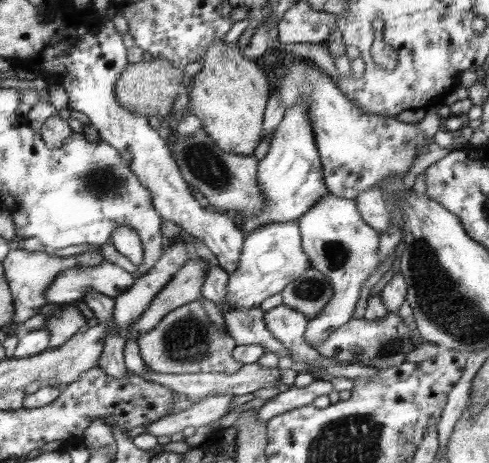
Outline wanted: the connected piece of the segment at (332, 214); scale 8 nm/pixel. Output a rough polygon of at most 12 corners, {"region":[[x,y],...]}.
{"region":[[332,192],[296,222],[334,297],[309,319],[316,347],[353,318],[380,233]]}

